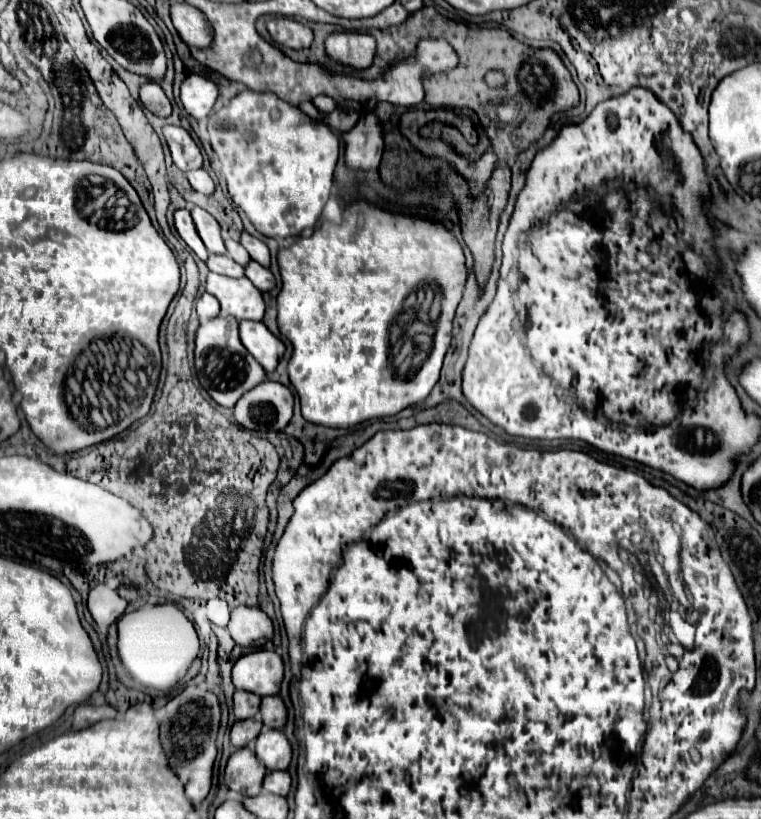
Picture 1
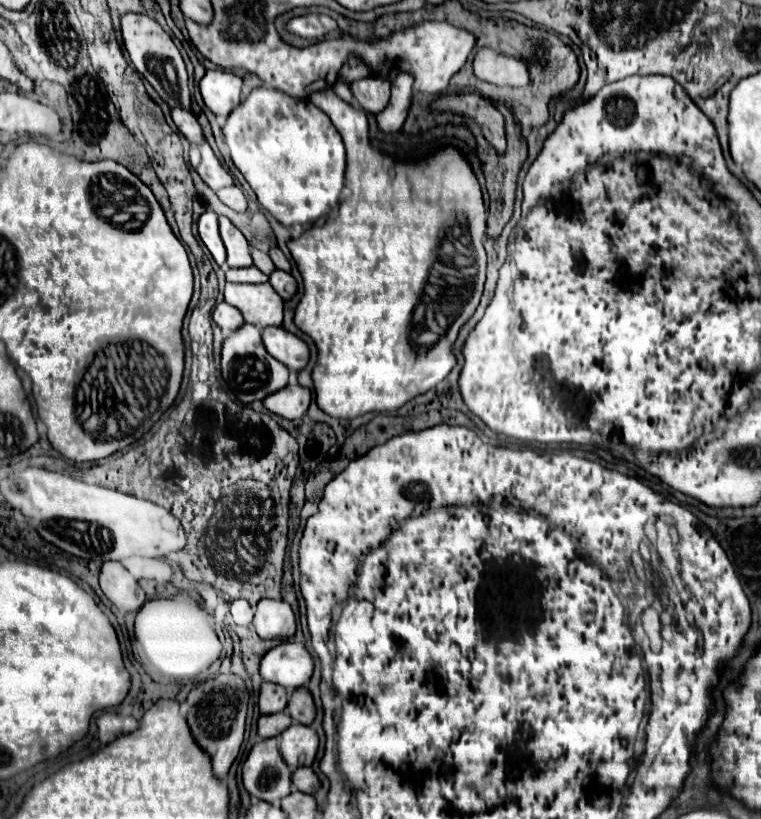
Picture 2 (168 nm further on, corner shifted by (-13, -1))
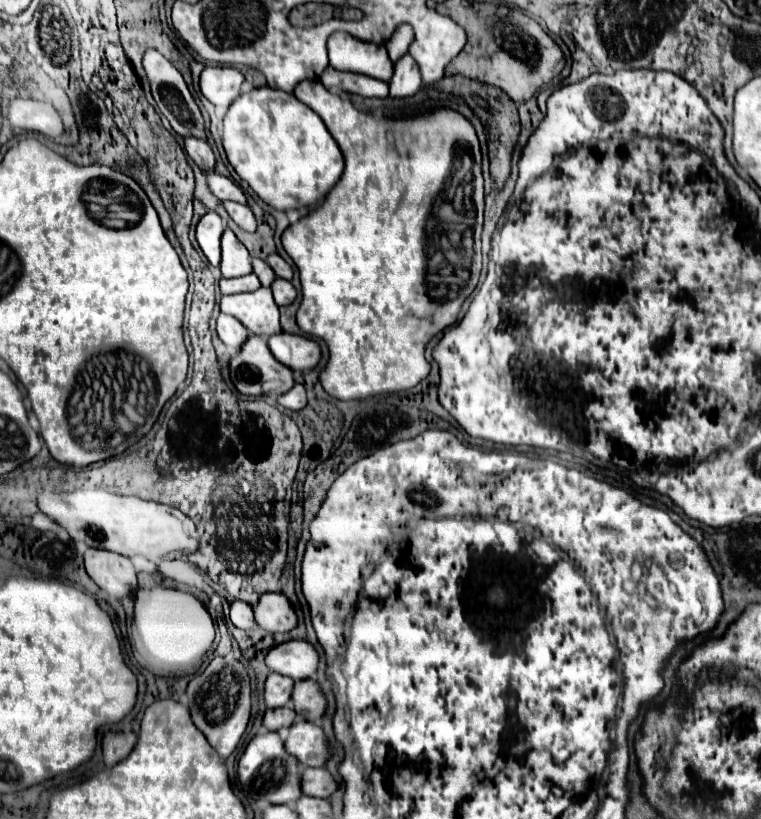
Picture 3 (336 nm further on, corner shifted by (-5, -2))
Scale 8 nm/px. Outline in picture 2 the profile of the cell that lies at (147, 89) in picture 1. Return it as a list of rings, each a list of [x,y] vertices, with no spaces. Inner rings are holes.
[[[176,105],[176,107],[170,107],[170,115],[172,115],[172,121],[176,123],[176,127],[184,133],[184,137],[190,143],[202,143],[204,141],[202,129],[200,129],[196,117],[190,111],[186,111],[184,107]]]

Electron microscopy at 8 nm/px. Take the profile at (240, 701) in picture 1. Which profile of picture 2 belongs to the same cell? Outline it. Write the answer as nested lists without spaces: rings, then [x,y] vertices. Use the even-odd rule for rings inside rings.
[[[262,683],[258,697],[258,709],[262,715],[280,713],[286,709],[286,703],[288,703],[288,691],[284,691],[284,687],[276,687],[274,683]]]

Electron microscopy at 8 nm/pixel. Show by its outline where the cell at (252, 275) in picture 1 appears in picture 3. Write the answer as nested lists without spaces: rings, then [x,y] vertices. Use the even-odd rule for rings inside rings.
[[[276,278],[272,284],[272,292],[274,292],[274,300],[278,306],[288,306],[296,300],[296,288],[288,280]]]

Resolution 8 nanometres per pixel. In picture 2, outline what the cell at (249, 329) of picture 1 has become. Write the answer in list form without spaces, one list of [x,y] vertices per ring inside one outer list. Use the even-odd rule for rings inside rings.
[[[264,327],[262,341],[266,351],[290,371],[300,371],[310,359],[308,345],[282,327]]]

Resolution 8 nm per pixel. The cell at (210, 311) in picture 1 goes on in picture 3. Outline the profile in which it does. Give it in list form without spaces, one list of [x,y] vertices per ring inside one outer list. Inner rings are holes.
[[[226,314],[218,316],[216,332],[218,332],[220,340],[230,348],[232,354],[236,354],[242,348],[242,344],[248,340],[248,336],[250,336],[250,332],[236,318],[226,316]]]

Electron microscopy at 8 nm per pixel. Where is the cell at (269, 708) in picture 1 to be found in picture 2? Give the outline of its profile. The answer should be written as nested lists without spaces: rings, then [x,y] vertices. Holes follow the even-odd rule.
[[[306,687],[296,689],[288,701],[286,711],[294,721],[298,721],[302,725],[310,725],[314,721],[314,715],[316,715],[316,707],[314,707],[310,691]]]

